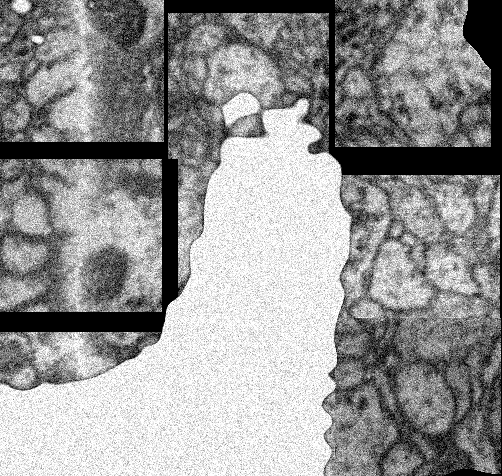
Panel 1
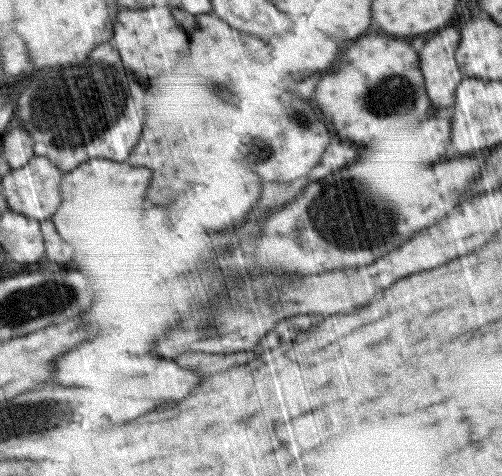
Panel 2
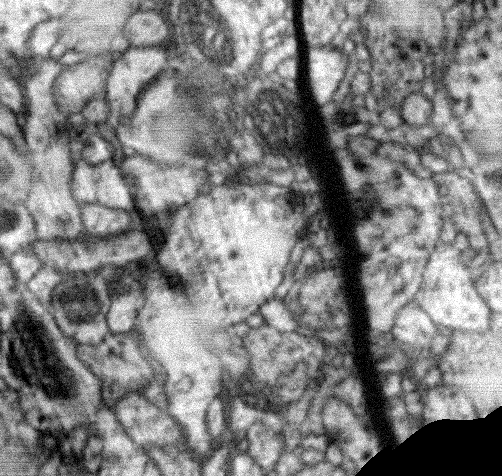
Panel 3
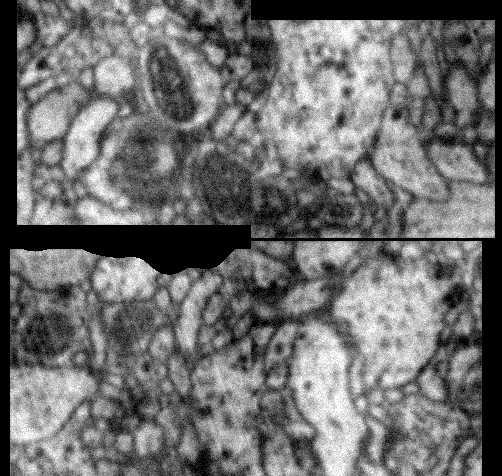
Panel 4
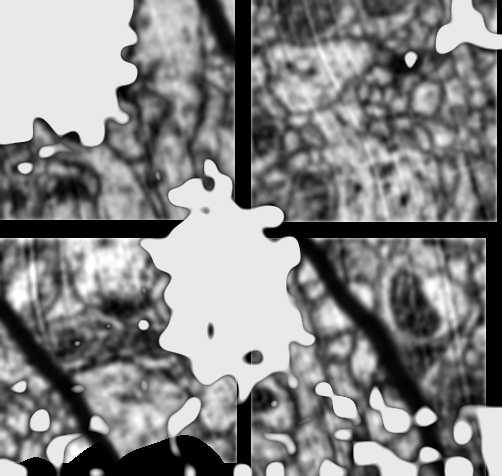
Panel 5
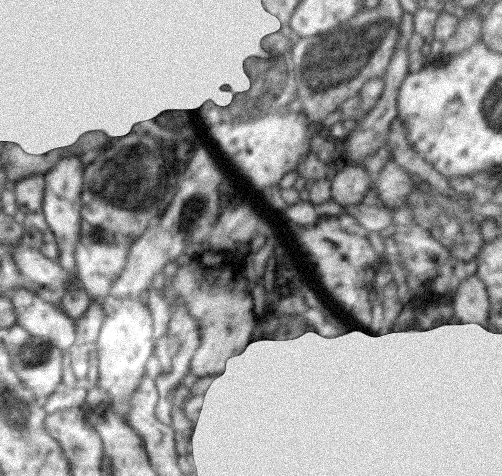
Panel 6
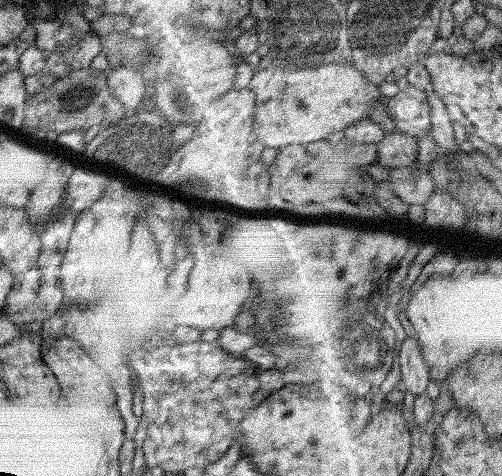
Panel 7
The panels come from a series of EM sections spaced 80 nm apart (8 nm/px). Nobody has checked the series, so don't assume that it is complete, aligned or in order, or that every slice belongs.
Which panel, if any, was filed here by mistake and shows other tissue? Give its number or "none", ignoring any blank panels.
2

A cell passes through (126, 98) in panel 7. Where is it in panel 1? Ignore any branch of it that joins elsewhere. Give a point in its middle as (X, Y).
(53, 46)

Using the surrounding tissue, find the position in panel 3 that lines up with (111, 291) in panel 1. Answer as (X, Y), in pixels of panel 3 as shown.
(199, 286)

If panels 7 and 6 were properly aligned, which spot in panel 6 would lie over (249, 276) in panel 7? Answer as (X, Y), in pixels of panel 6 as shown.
(263, 310)

